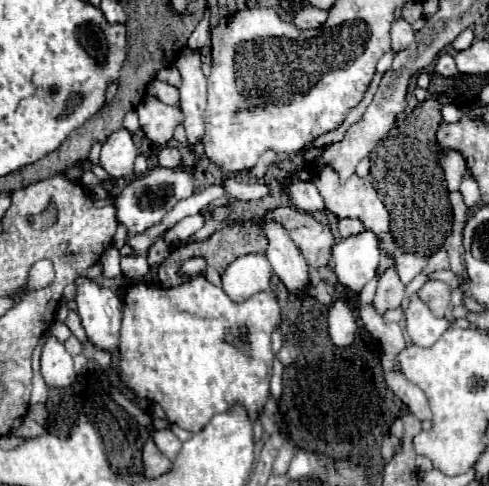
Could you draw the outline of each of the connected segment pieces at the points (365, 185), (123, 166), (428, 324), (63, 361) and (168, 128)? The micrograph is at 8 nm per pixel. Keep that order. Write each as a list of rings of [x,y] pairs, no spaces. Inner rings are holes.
[[[326,166],[326,168],[322,168],[322,170],[318,172],[318,178],[314,178],[314,184],[316,184],[318,192],[322,194],[322,198],[324,198],[324,202],[326,202],[326,210],[330,210],[336,218],[358,218],[358,220],[362,220],[364,228],[376,234],[376,238],[378,238],[378,242],[380,242],[380,248],[388,254],[388,258],[394,260],[394,256],[396,256],[396,252],[398,252],[400,248],[396,246],[396,242],[394,242],[394,238],[392,238],[390,214],[388,214],[388,210],[384,208],[384,204],[382,204],[382,200],[378,198],[374,186],[372,186],[368,180],[358,178],[358,176],[350,176],[344,184],[340,184],[340,182],[338,182],[338,174],[336,174],[330,166]]]
[[[120,128],[112,132],[102,144],[100,166],[114,178],[126,178],[132,174],[136,154],[138,150],[132,142],[130,132],[126,128]]]
[[[412,296],[406,310],[406,330],[416,346],[432,346],[448,326],[448,318],[436,318],[424,302]]]
[[[48,334],[40,354],[40,372],[44,382],[54,388],[66,388],[76,380],[76,370],[72,356],[66,352],[64,344],[56,340],[54,334]]]
[[[144,98],[142,104],[138,104],[138,116],[140,116],[140,128],[146,132],[150,140],[164,146],[172,140],[172,132],[176,124],[180,124],[182,110],[178,106],[162,104],[158,98]]]

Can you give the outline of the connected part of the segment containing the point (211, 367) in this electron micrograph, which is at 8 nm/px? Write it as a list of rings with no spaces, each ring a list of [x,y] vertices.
[[[200,256],[186,260],[186,262],[180,266],[180,272],[188,274],[190,280],[188,280],[188,282],[182,282],[182,284],[174,286],[174,288],[168,288],[168,290],[166,290],[166,288],[157,284],[152,285],[140,282],[140,284],[132,286],[132,288],[126,292],[126,296],[124,296],[124,306],[122,306],[124,318],[122,318],[122,330],[120,330],[120,380],[122,380],[136,396],[160,404],[160,406],[164,408],[164,412],[166,412],[166,418],[168,418],[172,424],[176,424],[176,426],[180,426],[180,428],[184,428],[184,430],[190,430],[190,432],[200,432],[200,430],[210,422],[212,416],[222,414],[222,412],[228,412],[230,408],[234,408],[234,406],[238,406],[238,404],[244,406],[246,412],[248,412],[248,416],[250,416],[250,420],[256,422],[258,416],[260,416],[260,412],[262,412],[262,408],[264,408],[264,404],[266,404],[266,400],[268,400],[268,396],[270,396],[268,384],[270,384],[272,360],[274,360],[274,354],[272,354],[272,340],[270,340],[270,338],[272,338],[272,332],[276,330],[276,326],[278,326],[278,322],[280,322],[280,316],[282,316],[278,298],[276,298],[272,292],[258,292],[258,294],[254,294],[252,298],[248,298],[248,300],[244,300],[244,302],[232,302],[220,286],[214,286],[214,284],[210,284],[210,282],[204,278],[206,260],[200,258]]]

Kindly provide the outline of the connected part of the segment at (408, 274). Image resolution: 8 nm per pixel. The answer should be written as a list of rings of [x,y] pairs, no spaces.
[[[398,254],[396,256],[396,272],[400,276],[400,280],[404,284],[408,284],[416,274],[422,272],[422,268],[426,266],[426,258],[424,254]]]

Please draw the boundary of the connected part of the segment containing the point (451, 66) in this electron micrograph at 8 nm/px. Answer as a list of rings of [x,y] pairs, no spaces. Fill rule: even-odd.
[[[440,54],[438,60],[436,60],[436,66],[434,66],[434,72],[436,74],[442,74],[442,76],[454,76],[458,70],[456,70],[456,64],[454,64],[454,58],[450,54]]]

